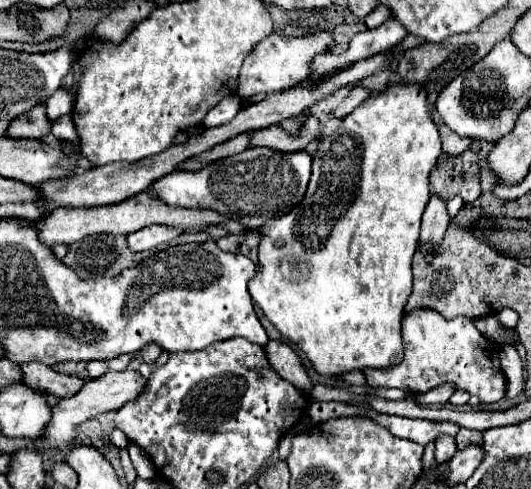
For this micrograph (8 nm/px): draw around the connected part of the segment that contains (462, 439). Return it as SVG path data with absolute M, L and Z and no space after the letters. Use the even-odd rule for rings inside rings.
M460 427L458 435L456 435L458 449L464 449L466 445L470 445L470 443L480 443L480 441L482 441L482 431L472 431L472 429Z

